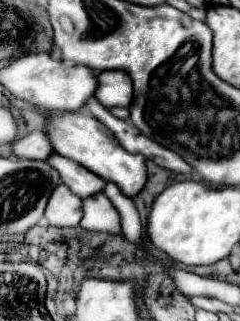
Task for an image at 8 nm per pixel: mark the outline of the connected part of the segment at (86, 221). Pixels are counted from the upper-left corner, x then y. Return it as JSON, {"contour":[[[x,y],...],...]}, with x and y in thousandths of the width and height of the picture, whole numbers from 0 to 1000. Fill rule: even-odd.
{"contour":[[[425,598],[400,611],[350,617],[342,660],[350,660],[333,685],[342,710],[408,717],[408,723],[500,723],[492,660]]]}

